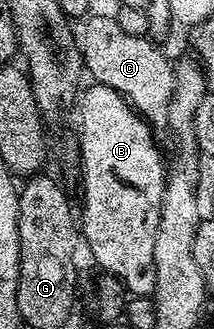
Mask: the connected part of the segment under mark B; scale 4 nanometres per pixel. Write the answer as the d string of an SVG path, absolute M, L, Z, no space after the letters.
M92 82L91 88L84 90L81 95L79 107L79 143L77 150L81 160L81 172L83 171L83 211L81 207L81 235L85 240L85 247L91 250L91 255L100 263L102 270L106 274L117 277L123 283L124 288L132 296L146 295L154 296L155 286L157 285L157 273L153 265L153 237L157 233L159 224L159 214L161 213L161 201L163 200L163 188L167 185L167 176L165 174L165 163L163 167L163 155L159 152L159 147L155 144L155 135L153 127L148 123L138 111L119 92L106 87L104 84Z

